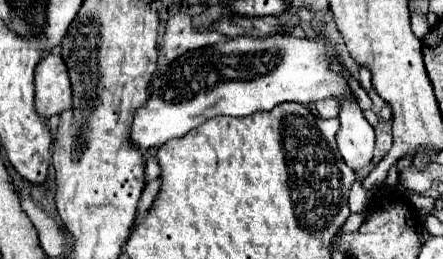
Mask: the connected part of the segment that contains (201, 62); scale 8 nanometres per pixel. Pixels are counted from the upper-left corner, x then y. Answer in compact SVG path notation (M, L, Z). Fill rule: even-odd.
M270 33L266 37L242 35L242 37L234 37L234 39L228 39L228 41L218 43L218 45L208 45L208 47L188 51L188 53L180 55L178 61L174 61L176 65L170 67L166 71L166 75L162 75L158 79L158 87L148 97L146 105L136 109L134 121L132 121L132 133L130 133L132 143L138 149L144 151L144 149L160 147L170 139L182 137L190 129L202 125L208 117L216 117L216 115L246 117L246 115L252 115L256 111L262 111L262 109L270 111L272 107L276 107L284 101L296 101L296 103L312 105L312 103L324 101L324 99L338 99L338 105L340 105L340 113L338 113L340 131L336 133L338 149L344 157L346 165L358 173L370 163L370 159L374 155L372 153L374 129L364 119L362 109L358 107L358 101L352 95L352 91L348 87L348 79L344 77L344 73L332 69L332 61L338 61L344 67L342 59L338 57L336 43L330 37L324 37L324 35L322 37L320 35L294 37L294 35L288 35L288 33Z

